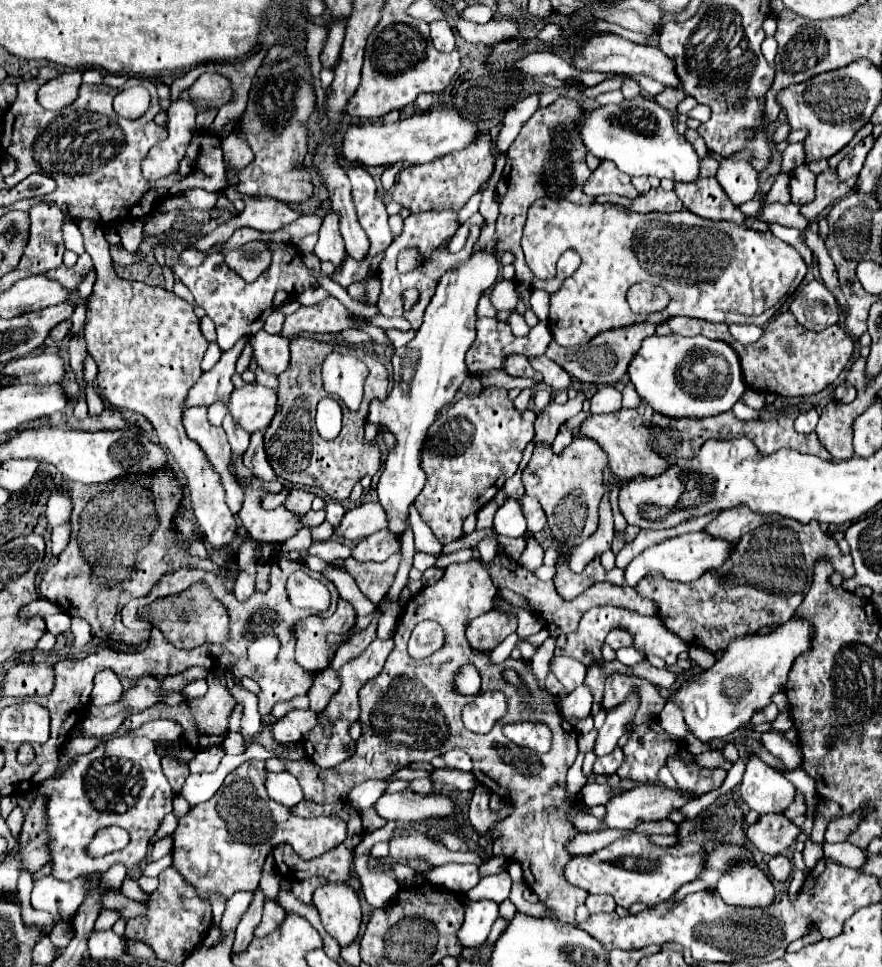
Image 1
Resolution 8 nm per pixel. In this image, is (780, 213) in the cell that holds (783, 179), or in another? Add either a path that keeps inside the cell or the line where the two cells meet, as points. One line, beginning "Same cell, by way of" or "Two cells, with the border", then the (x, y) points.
Two cells, with the border (764, 203), (767, 205), (771, 203), (791, 203)

